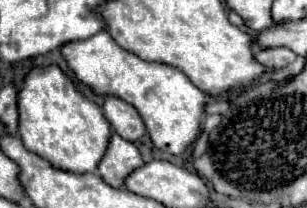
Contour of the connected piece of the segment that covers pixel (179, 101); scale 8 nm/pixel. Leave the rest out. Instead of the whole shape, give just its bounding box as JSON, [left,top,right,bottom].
[61,30,205,156]

